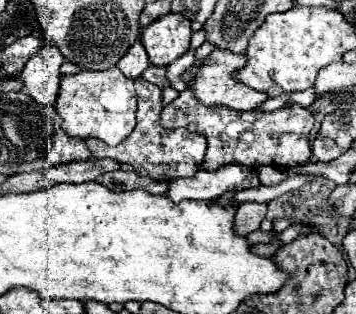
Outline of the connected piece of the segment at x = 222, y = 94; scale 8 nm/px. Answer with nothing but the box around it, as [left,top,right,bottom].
[189,50,267,110]

